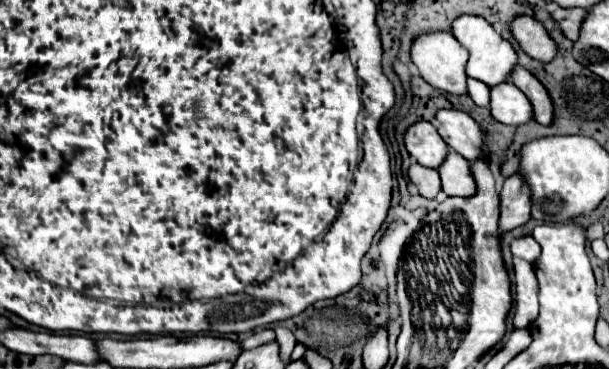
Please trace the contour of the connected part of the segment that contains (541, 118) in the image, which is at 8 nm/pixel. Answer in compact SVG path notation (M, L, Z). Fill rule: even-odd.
M519 64L511 72L509 82L515 84L529 98L529 102L533 106L533 118L539 124L549 126L553 122L553 104L551 104L551 98L549 98L547 90L543 88L543 84L529 70L525 70Z

